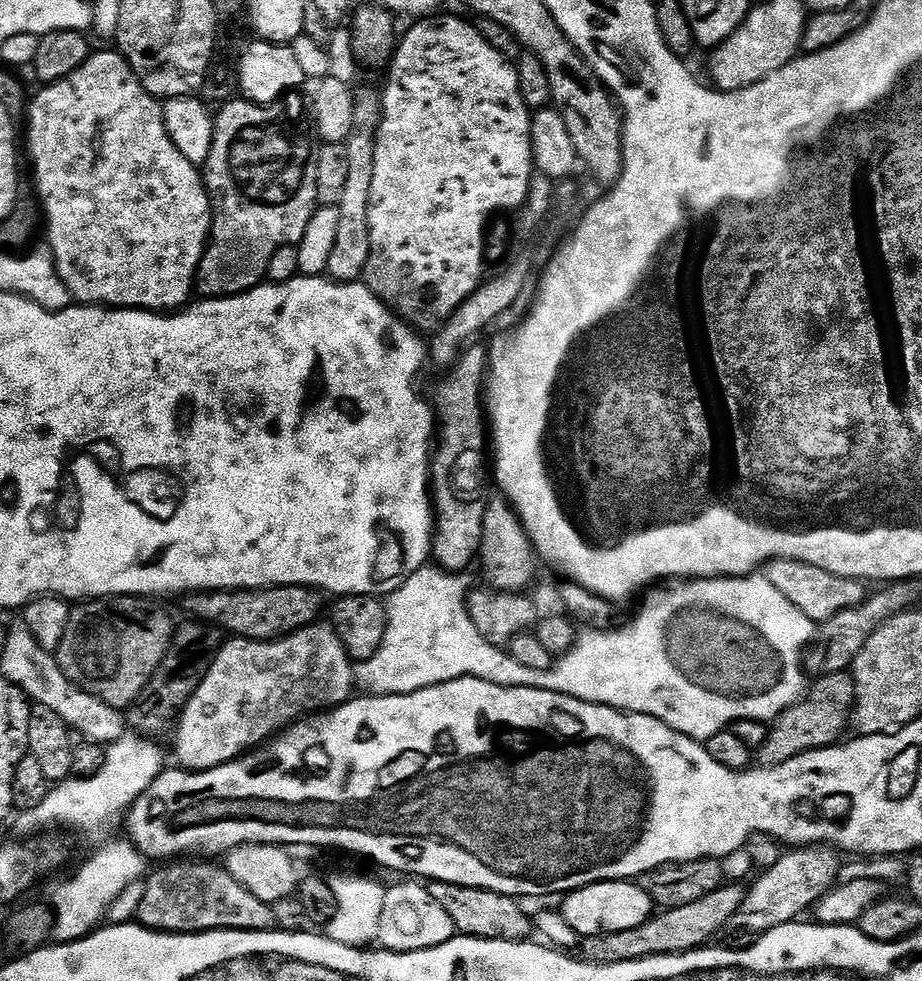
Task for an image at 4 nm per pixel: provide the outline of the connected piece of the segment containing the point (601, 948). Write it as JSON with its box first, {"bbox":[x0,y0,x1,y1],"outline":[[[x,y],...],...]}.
{"bbox":[578,882,745,964],"outline":[[[728,882],[718,890],[706,894],[706,898],[698,898],[698,902],[657,911],[649,920],[642,922],[642,926],[634,926],[634,930],[618,930],[597,936],[585,936],[578,944],[579,955],[590,964],[617,964],[623,960],[669,956],[703,948],[711,941],[708,940],[711,936],[731,923],[734,914],[744,901],[745,891],[743,883]]]}

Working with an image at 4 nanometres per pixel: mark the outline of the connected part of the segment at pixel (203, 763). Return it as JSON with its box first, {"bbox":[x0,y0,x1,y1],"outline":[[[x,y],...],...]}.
{"bbox":[175,622,354,772],"outline":[[[315,622],[308,624],[304,628],[297,629],[287,636],[276,640],[247,640],[241,638],[229,639],[229,644],[224,644],[220,648],[220,653],[212,660],[212,665],[201,675],[197,685],[196,692],[189,698],[188,704],[178,717],[178,723],[175,725],[176,732],[176,760],[179,767],[190,772],[205,772],[214,766],[228,764],[243,756],[246,752],[251,752],[253,748],[260,747],[261,744],[272,739],[273,736],[284,731],[289,724],[295,724],[297,720],[309,715],[319,713],[321,710],[331,710],[339,705],[348,703],[353,699],[354,679],[353,679],[353,661],[348,659],[348,652],[342,646],[342,642],[336,637],[336,631],[327,623]]]}

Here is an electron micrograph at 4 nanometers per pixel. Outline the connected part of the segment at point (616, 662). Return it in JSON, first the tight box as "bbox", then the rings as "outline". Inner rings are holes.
{"bbox":[382,566,818,742],"outline":[[[425,566],[418,569],[414,574],[410,574],[410,578],[406,578],[406,582],[402,582],[402,586],[398,586],[398,590],[394,590],[386,600],[386,634],[382,638],[384,652],[388,652],[388,648],[392,648],[392,644],[396,644],[396,660],[388,660],[388,668],[392,668],[392,672],[396,672],[396,676],[400,676],[400,672],[412,672],[412,688],[415,688],[416,691],[429,688],[430,686],[445,684],[463,676],[473,676],[479,680],[494,682],[498,686],[506,686],[507,688],[541,688],[542,690],[557,692],[563,696],[573,696],[582,702],[605,704],[611,708],[619,708],[626,712],[637,712],[638,714],[653,716],[658,718],[658,722],[666,722],[666,726],[670,726],[674,730],[678,730],[682,734],[686,734],[690,738],[701,742],[705,742],[719,732],[725,731],[735,720],[771,722],[777,716],[780,716],[790,705],[795,704],[806,691],[806,679],[804,680],[806,669],[803,663],[806,649],[816,639],[818,631],[817,621],[806,618],[806,614],[802,614],[802,610],[798,610],[798,606],[793,606],[776,587],[770,586],[770,582],[763,574],[729,576],[727,578],[713,576],[711,578],[673,579],[671,582],[652,590],[657,590],[657,592],[649,591],[647,593],[649,596],[641,602],[640,613],[633,618],[632,624],[626,625],[625,628],[612,626],[607,631],[581,631],[577,635],[576,643],[573,647],[567,653],[561,655],[550,668],[543,672],[522,666],[503,647],[486,642],[486,638],[482,638],[482,634],[478,634],[474,622],[468,616],[467,603],[461,597],[459,600],[456,596],[448,596],[448,580],[450,580],[449,573],[445,572],[443,568],[439,566]],[[400,648],[408,648],[408,660],[400,660]]]}

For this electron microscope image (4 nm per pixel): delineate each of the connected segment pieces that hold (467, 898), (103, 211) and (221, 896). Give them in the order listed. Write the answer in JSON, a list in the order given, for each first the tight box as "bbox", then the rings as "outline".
[{"bbox":[427,882,533,941],"outline":[[[439,882],[429,883],[427,890],[434,898],[434,902],[438,902],[438,906],[442,906],[442,910],[446,910],[446,914],[450,914],[459,935],[473,936],[483,940],[523,941],[527,941],[531,937],[528,935],[533,935],[533,917],[531,915],[528,917],[524,913],[524,908],[520,905],[523,903],[519,899],[503,896],[485,888],[463,888],[457,884]]]},{"bbox":[26,51,212,314],"outline":[[[93,51],[89,55],[88,61],[78,70],[74,70],[74,74],[70,74],[66,79],[59,80],[56,84],[49,84],[41,87],[40,93],[36,97],[31,97],[30,103],[26,108],[26,121],[28,120],[28,152],[32,155],[32,168],[36,171],[36,192],[40,195],[40,204],[44,207],[44,220],[48,223],[48,240],[47,247],[52,249],[52,258],[56,263],[56,272],[62,278],[62,282],[66,286],[66,290],[72,295],[73,301],[79,302],[84,306],[107,306],[110,308],[143,308],[146,312],[162,312],[171,314],[177,310],[183,309],[185,305],[193,299],[194,285],[196,282],[196,271],[200,265],[200,259],[204,256],[204,250],[208,246],[210,233],[212,231],[212,201],[208,198],[208,189],[204,187],[204,177],[201,169],[197,165],[186,162],[186,158],[182,158],[182,153],[178,151],[178,146],[174,146],[174,142],[170,138],[170,134],[166,130],[164,122],[164,110],[161,101],[151,96],[144,87],[140,85],[140,79],[134,74],[134,70],[124,61],[124,57],[119,51],[112,52],[96,52]]]},{"bbox":[136,862,277,932],"outline":[[[168,862],[144,880],[142,906],[136,920],[155,932],[270,932],[277,927],[271,904],[254,898],[242,882],[234,882],[227,867],[216,862]]]}]

